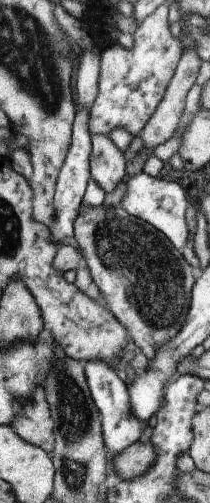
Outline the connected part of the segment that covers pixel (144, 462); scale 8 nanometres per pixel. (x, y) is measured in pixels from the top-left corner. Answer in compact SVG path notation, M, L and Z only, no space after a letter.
M141 441L141 443L133 443L131 447L127 447L125 451L121 451L119 455L113 457L111 463L111 471L121 479L121 481L129 481L129 479L137 479L145 473L151 471L151 467L157 461L157 449L151 441Z

